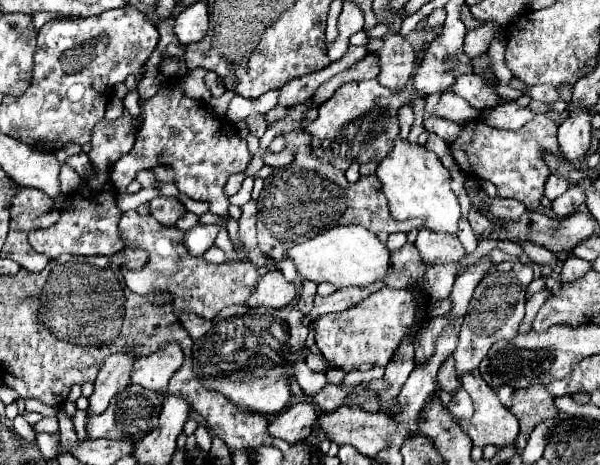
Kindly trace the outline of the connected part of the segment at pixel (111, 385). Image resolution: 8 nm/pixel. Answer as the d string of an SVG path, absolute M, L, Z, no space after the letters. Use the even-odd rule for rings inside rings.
M118 353L110 355L110 359L104 361L104 367L98 373L98 379L94 381L94 393L88 397L88 401L90 401L90 405L86 409L88 419L106 411L110 399L116 393L124 391L124 387L128 385L132 363L134 363L134 359L130 355L118 355Z

